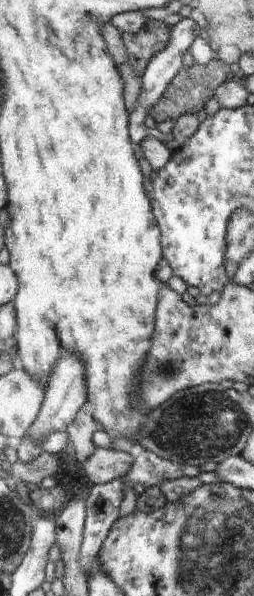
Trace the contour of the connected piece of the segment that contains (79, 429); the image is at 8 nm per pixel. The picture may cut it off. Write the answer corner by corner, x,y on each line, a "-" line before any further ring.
84,411
78,413
78,416
65,429
68,434
72,450
76,451
76,458
79,459
81,465
96,450
97,447
93,443
93,434
97,430
102,429
91,415
87,415

